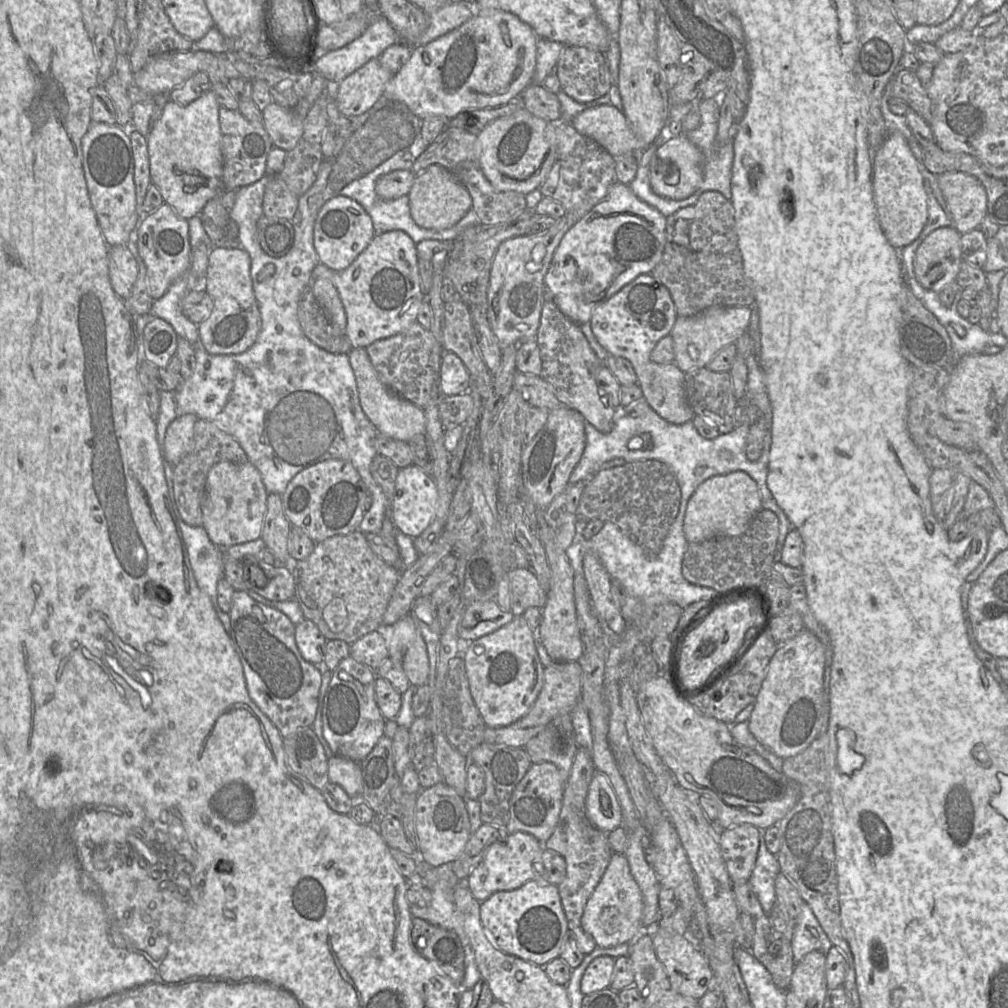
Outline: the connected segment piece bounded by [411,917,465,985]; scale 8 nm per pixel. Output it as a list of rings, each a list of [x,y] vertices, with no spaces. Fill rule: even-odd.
[[[415,917],[411,933],[420,954],[455,984],[461,985],[465,974],[465,949],[458,935]]]

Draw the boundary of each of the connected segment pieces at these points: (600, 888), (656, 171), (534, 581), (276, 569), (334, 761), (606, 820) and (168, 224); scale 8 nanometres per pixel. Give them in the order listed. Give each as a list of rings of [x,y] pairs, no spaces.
[[[613,853],[610,862],[593,893],[581,918],[581,926],[595,940],[599,948],[611,948],[631,943],[642,931],[643,897],[633,878],[624,854]]]
[[[684,134],[669,136],[649,162],[649,180],[655,194],[672,200],[686,199],[699,191],[703,178],[704,156]]]
[[[513,568],[509,572],[509,582],[511,586],[511,612],[514,616],[522,616],[530,607],[540,609],[544,607],[547,600],[546,590],[530,568]]]
[[[258,561],[258,564],[267,576],[267,583],[263,587],[255,587],[255,592],[272,601],[295,598],[295,581],[290,565],[269,565],[262,561]]]
[[[333,755],[328,758],[328,778],[329,782],[340,785],[354,801],[363,801],[360,763]]]
[[[596,771],[589,785],[586,798],[588,820],[599,830],[609,833],[623,825],[623,814],[607,776]]]
[[[163,203],[156,211],[143,216],[133,238],[137,252],[146,266],[148,293],[156,300],[163,296],[172,282],[190,268],[192,249],[188,222],[179,217],[170,205]]]

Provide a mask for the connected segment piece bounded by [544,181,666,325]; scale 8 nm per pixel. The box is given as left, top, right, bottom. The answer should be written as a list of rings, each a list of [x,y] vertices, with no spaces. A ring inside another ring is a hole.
[[[615,181],[608,189],[607,195],[599,203],[597,203],[590,211],[583,215],[562,237],[559,245],[553,253],[551,263],[544,278],[545,288],[548,289],[553,300],[561,310],[561,312],[578,325],[590,320],[592,311],[602,302],[605,302],[615,293],[617,293],[626,284],[633,281],[641,274],[650,274],[652,269],[661,260],[664,246],[666,242],[665,236],[666,217],[663,216],[657,209],[640,200],[629,188],[628,185]]]

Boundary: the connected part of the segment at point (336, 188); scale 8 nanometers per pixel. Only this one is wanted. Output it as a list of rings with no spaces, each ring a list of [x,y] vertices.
[[[382,96],[375,104],[374,106],[366,111],[365,113],[355,116],[355,119],[352,119],[352,122],[350,122],[349,129],[346,131],[339,131],[340,132],[340,141],[336,145],[333,154],[330,157],[326,157],[323,159],[323,162],[321,163],[320,169],[317,173],[316,179],[314,183],[311,185],[311,187],[303,193],[301,196],[299,196],[298,200],[298,207],[297,210],[293,216],[293,218],[290,220],[293,228],[294,228],[294,243],[292,248],[288,251],[287,254],[285,254],[282,257],[274,258],[266,254],[263,249],[261,248],[256,234],[256,223],[258,219],[264,215],[263,209],[262,209],[262,202],[264,197],[264,190],[265,187],[270,180],[270,176],[268,174],[265,174],[263,177],[261,177],[258,181],[254,182],[253,184],[246,185],[243,187],[240,187],[236,190],[236,198],[234,201],[234,205],[232,209],[229,211],[228,215],[231,220],[233,220],[237,226],[238,226],[238,240],[241,243],[243,250],[245,250],[250,257],[251,260],[251,267],[250,267],[250,274],[253,282],[253,291],[254,295],[259,307],[260,316],[261,316],[261,328],[259,331],[259,334],[257,336],[256,341],[254,344],[245,352],[241,354],[225,354],[225,355],[213,355],[206,351],[205,347],[203,346],[202,342],[198,340],[196,343],[193,344],[194,350],[195,350],[195,358],[196,358],[196,367],[193,372],[193,374],[186,380],[182,380],[180,387],[178,390],[175,391],[163,391],[160,390],[160,406],[159,406],[159,412],[156,417],[156,429],[157,429],[157,440],[160,444],[163,443],[166,430],[168,425],[178,416],[182,414],[194,414],[199,419],[206,419],[209,421],[212,421],[216,423],[223,431],[231,435],[233,438],[235,438],[238,443],[241,445],[241,447],[244,449],[248,460],[258,469],[258,471],[261,474],[262,481],[266,487],[266,490],[269,493],[276,493],[276,494],[283,494],[283,492],[286,490],[287,485],[291,481],[291,479],[300,471],[313,466],[319,462],[326,461],[326,460],[333,460],[333,459],[342,459],[346,460],[352,463],[352,465],[356,468],[359,475],[361,476],[362,481],[367,487],[367,490],[370,493],[370,496],[372,498],[372,504],[369,510],[366,511],[363,520],[360,523],[360,526],[358,530],[362,533],[379,533],[382,529],[382,524],[384,519],[387,517],[387,509],[388,509],[388,500],[386,496],[383,493],[382,488],[376,483],[376,481],[373,479],[370,471],[370,465],[373,460],[373,458],[376,456],[377,451],[374,446],[375,437],[378,433],[374,425],[371,423],[369,418],[364,413],[359,399],[359,393],[357,388],[357,382],[355,378],[354,371],[351,367],[349,357],[347,354],[342,353],[330,353],[316,344],[314,344],[303,332],[300,322],[298,319],[298,301],[302,294],[302,292],[309,287],[311,282],[311,273],[313,269],[320,263],[319,257],[317,255],[317,252],[314,247],[313,242],[313,230],[314,230],[314,223],[316,216],[321,209],[321,207],[330,199],[336,197],[336,196],[346,196],[350,199],[353,199],[357,201],[369,214],[369,216],[372,219],[373,228],[375,231],[375,235],[377,234],[383,234],[385,232],[393,231],[393,230],[400,230],[405,232],[415,244],[418,244],[419,242],[423,240],[437,240],[437,241],[443,241],[443,242],[453,242],[448,241],[446,238],[441,238],[441,234],[438,233],[441,230],[432,230],[432,229],[425,229],[420,226],[418,226],[412,219],[410,215],[410,208],[409,208],[409,199],[407,195],[401,196],[400,198],[394,199],[394,200],[384,200],[377,196],[375,193],[375,185],[378,178],[384,174],[387,174],[389,172],[395,171],[395,170],[411,170],[413,163],[415,160],[425,151],[425,149],[428,147],[429,144],[426,144],[421,136],[421,126],[422,126],[422,120],[418,116],[416,116],[403,102],[397,101],[393,98],[387,98]]]

